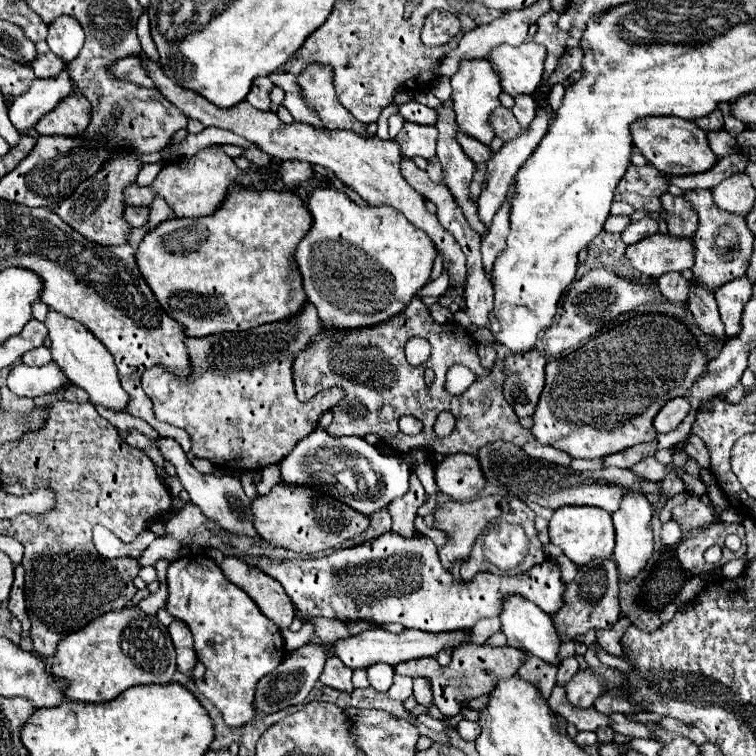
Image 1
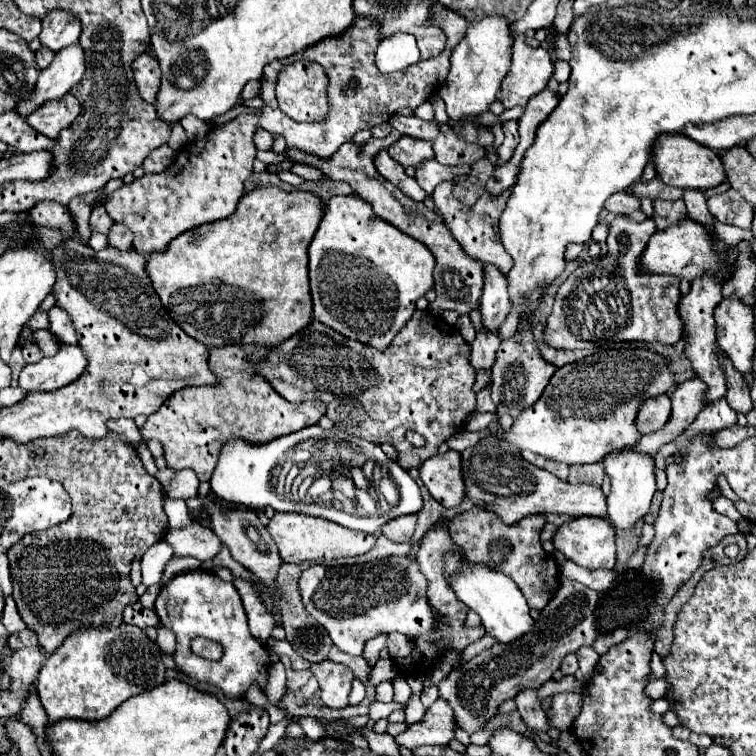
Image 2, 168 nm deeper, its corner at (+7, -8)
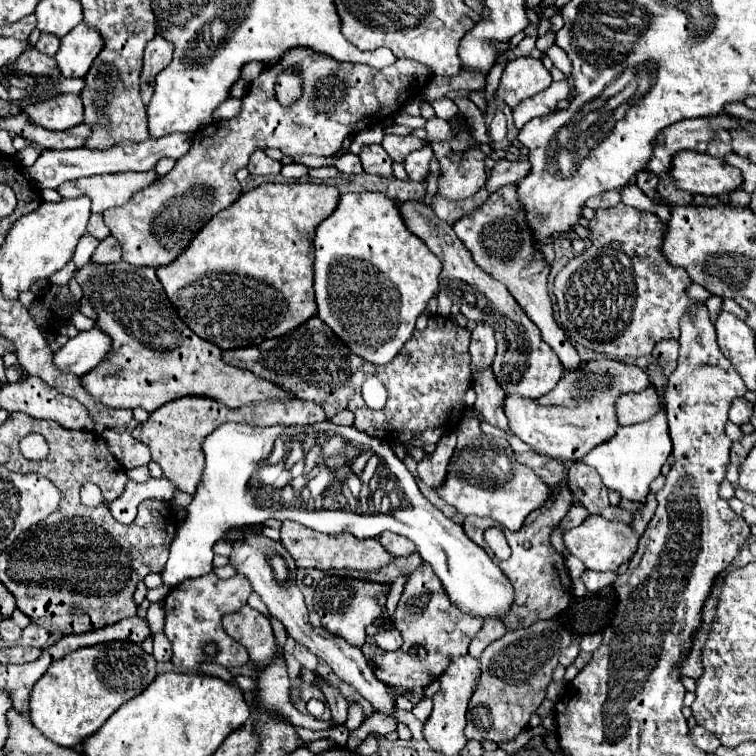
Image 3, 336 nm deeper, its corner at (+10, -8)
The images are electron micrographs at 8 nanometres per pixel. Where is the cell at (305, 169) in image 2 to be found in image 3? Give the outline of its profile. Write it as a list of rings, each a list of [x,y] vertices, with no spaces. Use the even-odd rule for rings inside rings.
[[[324,166],[324,168],[310,168],[308,170],[308,176],[314,178],[314,180],[328,180],[328,178],[334,178],[338,174],[336,168],[332,166]]]

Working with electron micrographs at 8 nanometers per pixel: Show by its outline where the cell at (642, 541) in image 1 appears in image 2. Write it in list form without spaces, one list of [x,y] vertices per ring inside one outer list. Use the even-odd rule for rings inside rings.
[[[619,448],[619,452],[605,456],[601,464],[611,480],[611,492],[607,496],[607,518],[615,528],[631,528],[649,512],[651,498],[657,490],[655,460],[653,456],[643,456],[643,452],[635,452],[633,448]]]

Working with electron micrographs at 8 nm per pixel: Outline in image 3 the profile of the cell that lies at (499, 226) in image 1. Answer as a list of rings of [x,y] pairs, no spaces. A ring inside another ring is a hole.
[[[478,322],[472,332],[470,342],[470,356],[472,356],[472,376],[484,368],[484,364],[492,364],[496,354],[496,340],[494,330],[488,322]]]

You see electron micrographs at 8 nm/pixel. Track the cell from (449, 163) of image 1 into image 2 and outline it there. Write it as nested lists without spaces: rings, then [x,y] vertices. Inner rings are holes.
[[[441,182],[435,192],[433,192],[433,202],[437,206],[437,210],[443,214],[443,220],[447,224],[447,228],[451,230],[453,238],[463,246],[463,250],[475,258],[481,260],[485,264],[495,264],[503,274],[509,272],[511,268],[511,256],[507,256],[501,240],[499,240],[499,216],[505,208],[507,198],[511,196],[511,190],[505,190],[501,196],[497,196],[497,200],[477,200],[473,208],[461,204],[459,200],[455,200],[451,196],[451,182]]]

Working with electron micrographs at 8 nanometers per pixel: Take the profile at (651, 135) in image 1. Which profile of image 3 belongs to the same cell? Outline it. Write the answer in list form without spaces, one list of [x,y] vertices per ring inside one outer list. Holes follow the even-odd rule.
[[[684,150],[672,158],[670,176],[676,188],[704,196],[728,194],[742,186],[742,174],[738,168],[694,150]]]

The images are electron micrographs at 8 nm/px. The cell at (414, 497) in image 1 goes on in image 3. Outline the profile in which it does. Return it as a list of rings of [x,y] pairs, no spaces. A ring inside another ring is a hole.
[[[382,532],[378,536],[380,544],[392,554],[392,556],[406,556],[410,552],[416,550],[416,546],[412,544],[412,540],[408,540],[406,536],[400,536],[400,534],[394,534],[394,532]]]

